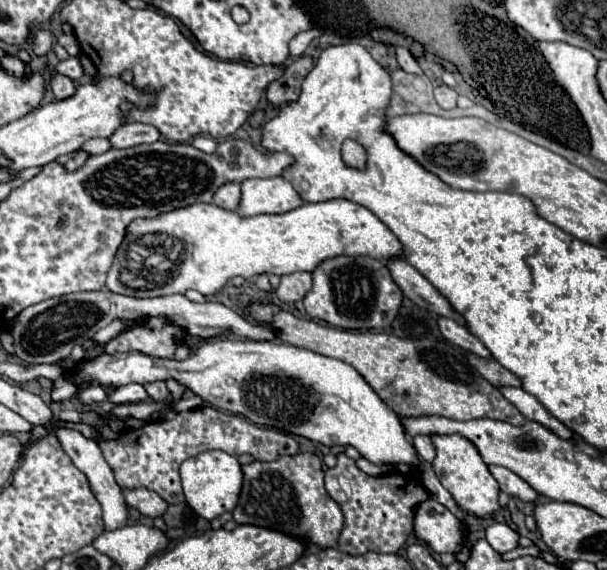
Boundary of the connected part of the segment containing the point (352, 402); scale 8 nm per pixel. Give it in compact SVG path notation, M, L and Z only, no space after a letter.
M214 339L198 347L188 359L176 361L176 359L158 359L140 351L128 351L128 353L100 353L94 359L84 359L74 363L72 367L62 367L62 377L76 385L78 391L88 389L90 385L100 387L112 387L118 389L128 383L154 383L154 381L168 381L176 379L180 385L192 389L198 397L202 397L204 403L224 409L230 413L244 415L256 425L266 425L280 429L284 433L302 435L310 441L318 441L322 445L334 447L334 445L352 445L358 449L358 453L376 463L376 465L392 465L392 463L408 463L420 467L420 459L412 447L412 443L406 439L404 427L398 419L398 415L374 393L374 389L364 381L364 377L348 363L318 355L308 349L300 349L286 343L274 343L274 341L248 341L248 339Z

